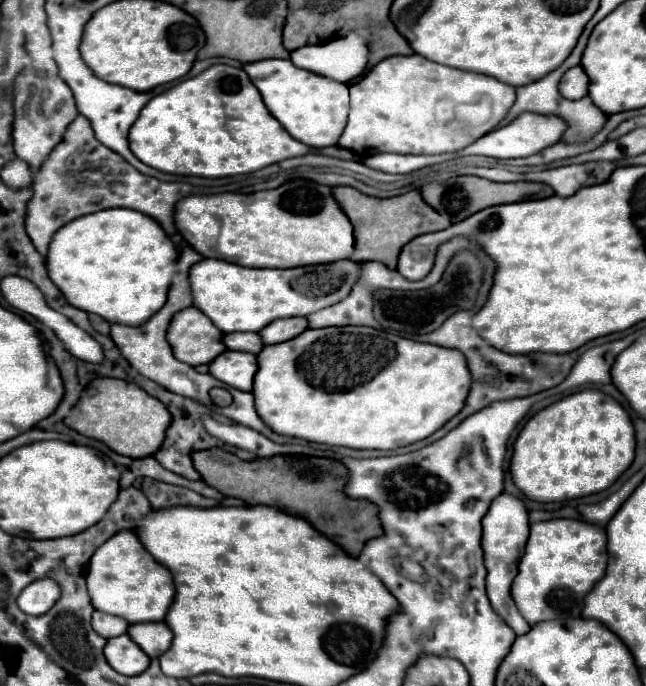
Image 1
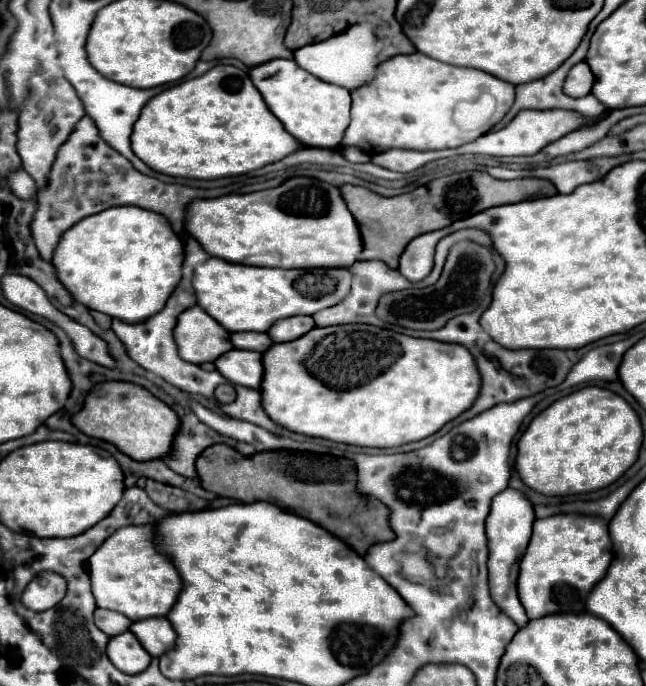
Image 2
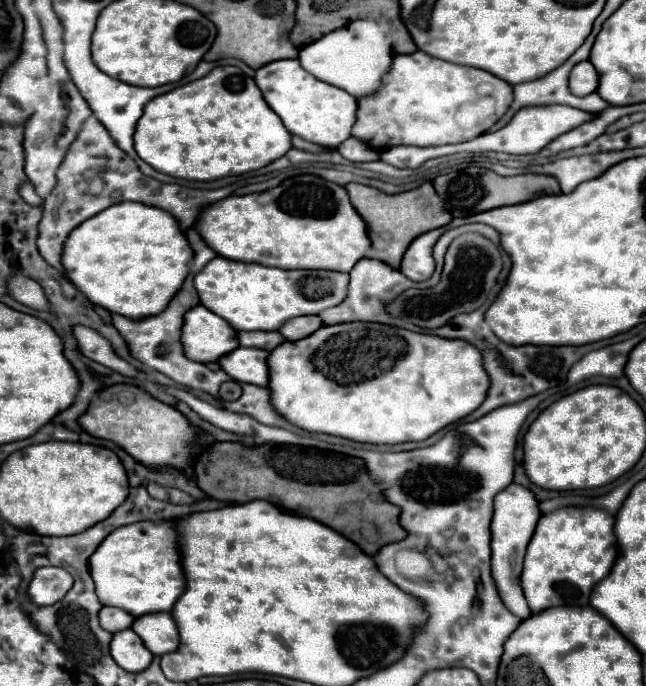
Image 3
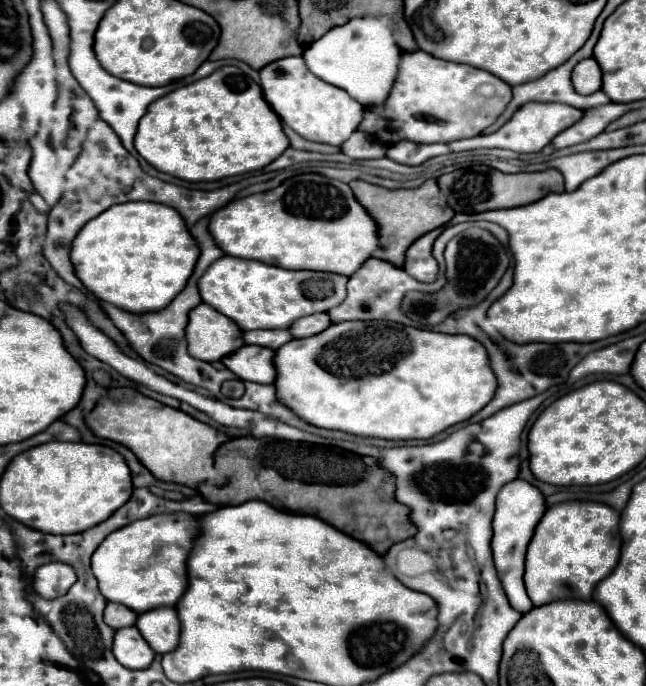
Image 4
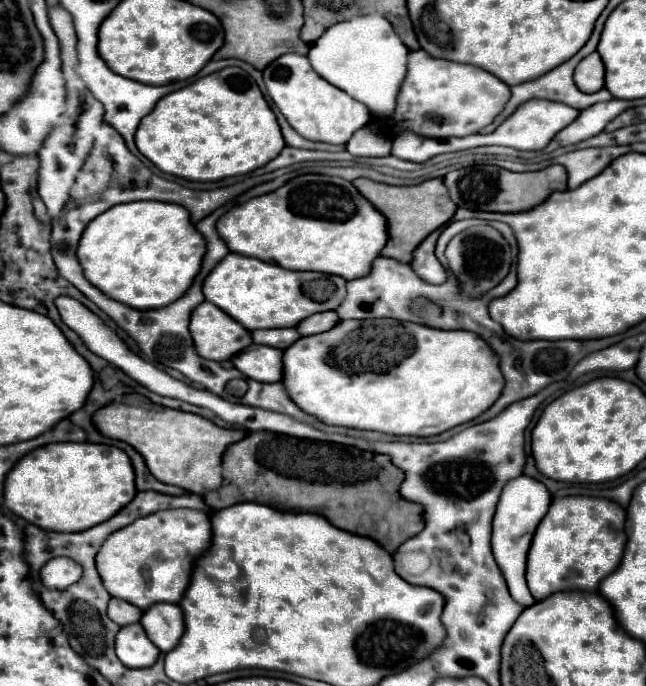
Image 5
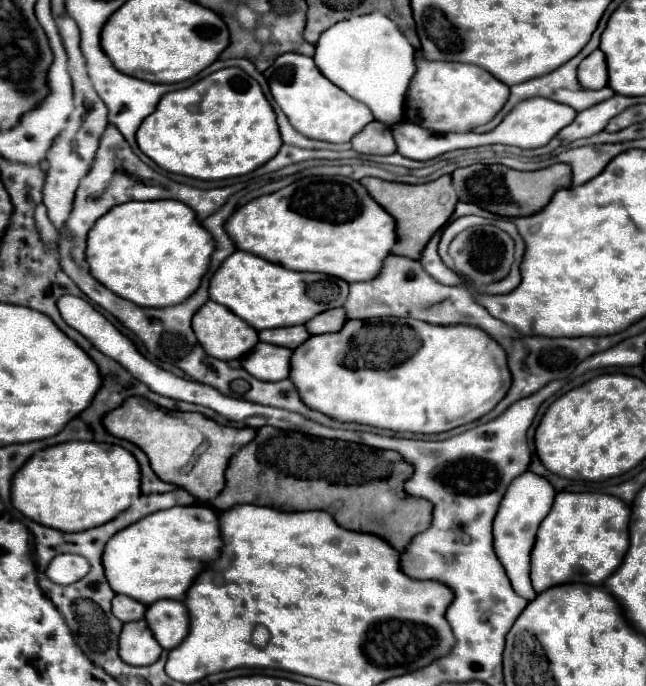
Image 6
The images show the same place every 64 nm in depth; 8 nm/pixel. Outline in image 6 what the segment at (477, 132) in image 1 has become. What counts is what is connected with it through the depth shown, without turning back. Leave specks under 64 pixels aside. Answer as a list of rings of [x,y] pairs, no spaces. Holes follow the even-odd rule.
[[[422,52],[414,54],[414,64],[416,64],[416,72],[410,80],[410,86],[406,90],[406,100],[404,100],[404,120],[414,122],[414,118],[418,120],[418,124],[434,134],[448,134],[448,132],[472,132],[476,126],[482,126],[486,122],[490,122],[506,104],[508,100],[508,86],[502,84],[500,80],[496,80],[492,74],[488,74],[484,68],[474,66],[474,64],[460,64],[460,62],[440,62],[440,60],[432,60],[428,62]]]

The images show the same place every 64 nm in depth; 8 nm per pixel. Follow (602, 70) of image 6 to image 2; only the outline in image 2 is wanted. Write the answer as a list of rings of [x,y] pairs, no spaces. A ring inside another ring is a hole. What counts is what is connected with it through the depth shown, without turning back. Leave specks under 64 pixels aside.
[[[580,62],[568,72],[568,76],[564,80],[564,94],[572,96],[572,98],[582,98],[582,96],[590,94],[592,84],[594,84],[594,76],[592,76],[588,64]]]

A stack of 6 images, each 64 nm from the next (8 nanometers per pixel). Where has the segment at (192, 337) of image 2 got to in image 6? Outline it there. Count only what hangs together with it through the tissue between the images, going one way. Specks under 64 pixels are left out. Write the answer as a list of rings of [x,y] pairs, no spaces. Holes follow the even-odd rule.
[[[208,300],[192,318],[194,334],[208,356],[218,360],[234,360],[246,356],[256,346],[256,330],[228,308]]]

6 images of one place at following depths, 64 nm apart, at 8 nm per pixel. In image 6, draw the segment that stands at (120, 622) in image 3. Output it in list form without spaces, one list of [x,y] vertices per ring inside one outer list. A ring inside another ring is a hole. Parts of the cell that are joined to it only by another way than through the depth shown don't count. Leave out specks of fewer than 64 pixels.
[[[116,594],[112,600],[112,614],[124,624],[134,622],[134,620],[142,620],[144,612],[146,612],[146,606],[140,606],[140,602],[136,602],[128,596]]]

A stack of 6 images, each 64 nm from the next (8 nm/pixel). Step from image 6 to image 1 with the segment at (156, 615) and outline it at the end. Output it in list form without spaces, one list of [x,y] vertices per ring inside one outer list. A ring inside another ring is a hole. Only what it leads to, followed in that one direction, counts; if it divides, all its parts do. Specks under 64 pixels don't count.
[[[152,622],[152,624],[140,624],[140,626],[130,626],[128,636],[150,656],[158,658],[164,654],[170,644],[172,644],[172,632],[164,622]]]

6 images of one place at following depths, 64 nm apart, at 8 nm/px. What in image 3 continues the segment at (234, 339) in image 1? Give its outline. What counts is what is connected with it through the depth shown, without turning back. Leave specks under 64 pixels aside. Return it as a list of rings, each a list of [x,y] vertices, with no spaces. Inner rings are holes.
[[[238,332],[240,346],[246,348],[262,348],[262,350],[274,350],[278,344],[284,342],[278,332]]]

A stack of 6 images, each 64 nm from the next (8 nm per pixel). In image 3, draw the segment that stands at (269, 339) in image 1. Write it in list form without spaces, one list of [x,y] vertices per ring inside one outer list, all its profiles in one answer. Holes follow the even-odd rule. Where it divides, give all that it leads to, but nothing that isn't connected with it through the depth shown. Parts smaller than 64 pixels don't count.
[[[298,316],[298,318],[292,318],[288,322],[284,322],[278,332],[286,338],[286,340],[300,340],[308,334],[312,334],[314,330],[318,330],[322,326],[320,318],[318,316]]]

